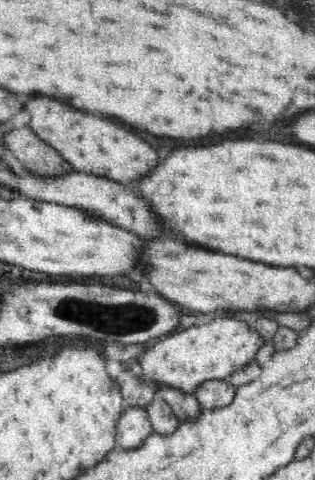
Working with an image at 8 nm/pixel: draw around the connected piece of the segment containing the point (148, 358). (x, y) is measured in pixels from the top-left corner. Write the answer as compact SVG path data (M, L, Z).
M216 317L206 323L198 321L188 329L176 331L171 335L163 337L151 349L148 349L145 356L140 360L143 372L138 377L146 384L158 389L160 386L170 386L184 393L194 394L196 388L206 380L226 380L235 371L249 365L258 353L258 349L264 345L264 339L250 327L250 324L243 320L230 317Z

